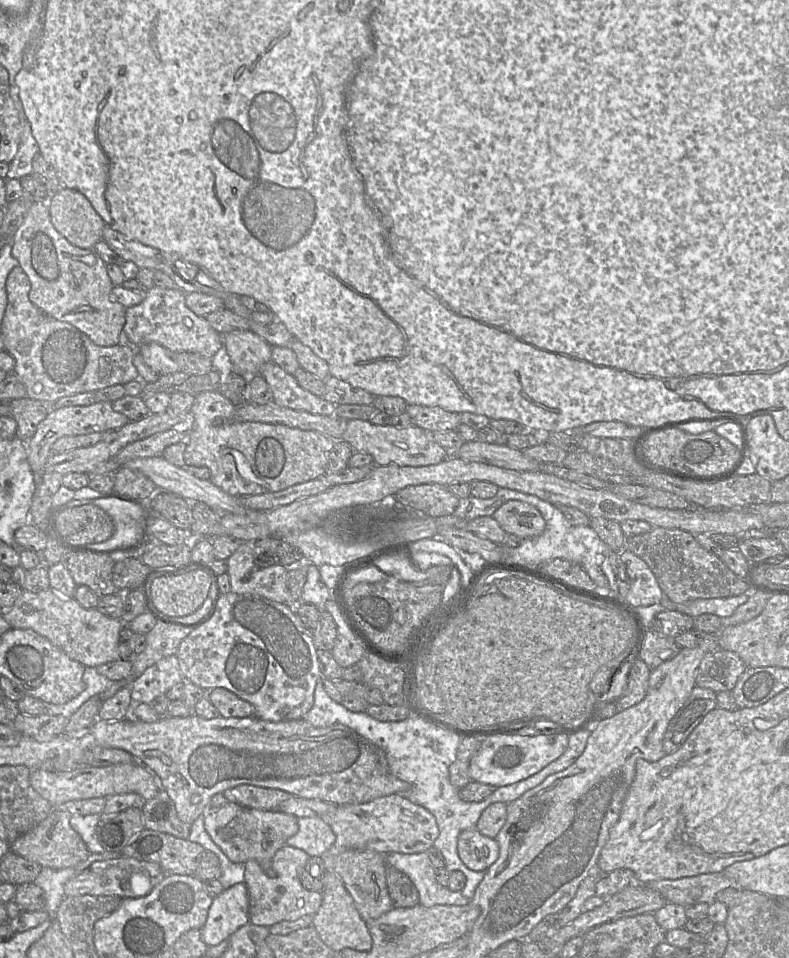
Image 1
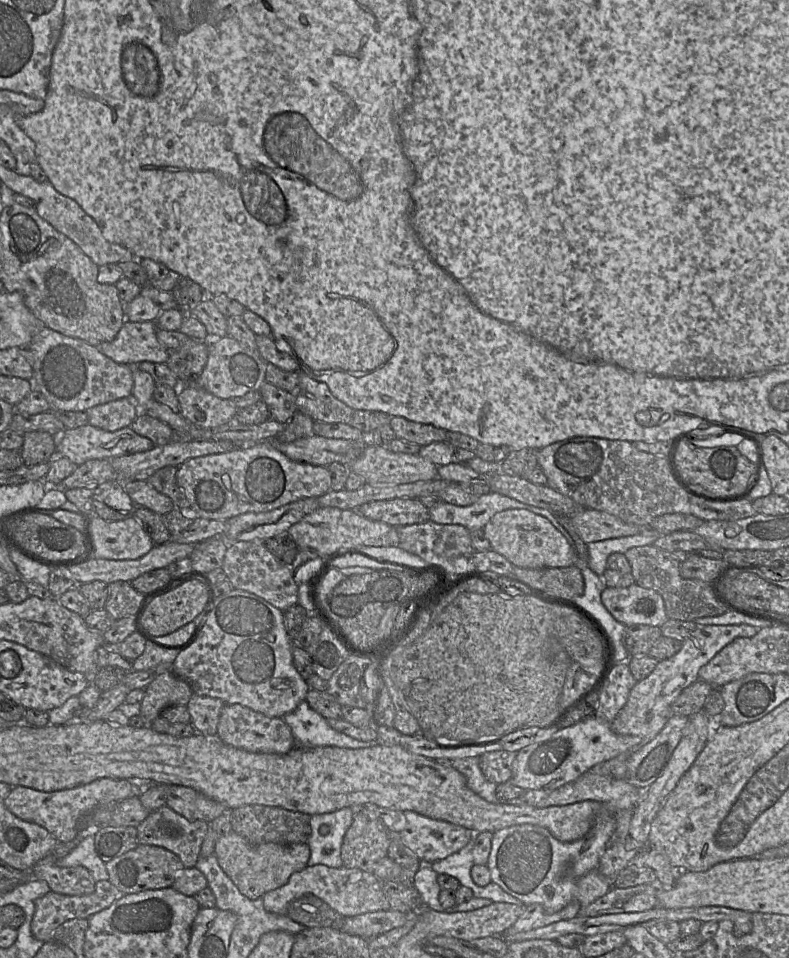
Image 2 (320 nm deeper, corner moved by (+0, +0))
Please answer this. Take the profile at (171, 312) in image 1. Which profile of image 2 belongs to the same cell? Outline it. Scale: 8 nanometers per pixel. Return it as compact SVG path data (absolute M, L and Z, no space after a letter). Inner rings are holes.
M126 320L114 339L97 347L114 362L137 367L141 362L166 363L170 351L157 338L155 322Z

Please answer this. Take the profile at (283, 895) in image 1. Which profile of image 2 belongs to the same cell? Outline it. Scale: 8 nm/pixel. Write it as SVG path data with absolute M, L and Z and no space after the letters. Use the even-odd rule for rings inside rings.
M322 864L306 866L301 871L293 873L283 886L262 896L263 906L267 912L285 915L288 904L304 895L318 897L342 917L390 910L388 900L382 891L382 881L371 872L344 866L331 868Z

